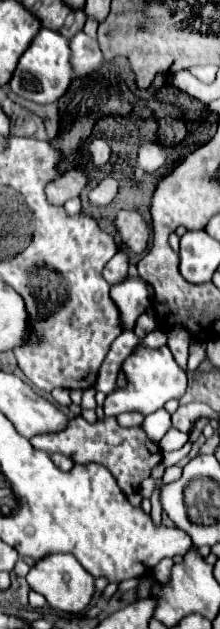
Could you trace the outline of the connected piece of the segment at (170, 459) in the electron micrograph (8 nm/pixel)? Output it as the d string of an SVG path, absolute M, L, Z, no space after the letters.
M188 442L188 444L184 444L180 450L176 450L176 452L172 452L172 454L164 454L164 464L166 464L166 466L178 464L178 462L190 452L190 448L192 448L192 444Z

